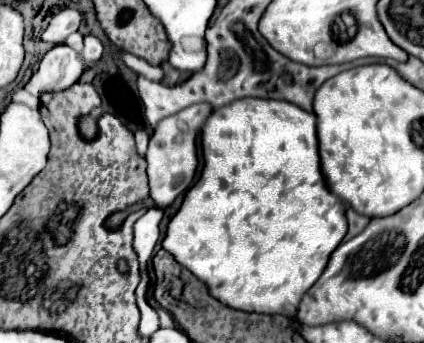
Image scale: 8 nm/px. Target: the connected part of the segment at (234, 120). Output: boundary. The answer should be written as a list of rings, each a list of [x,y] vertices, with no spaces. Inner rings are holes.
[[[246,98],[246,100],[236,100],[236,102],[232,102],[232,104],[224,106],[224,108],[214,110],[212,116],[204,122],[204,126],[202,126],[202,156],[204,156],[204,168],[202,168],[200,180],[198,180],[198,182],[186,192],[180,210],[178,210],[176,216],[170,220],[170,224],[168,224],[168,228],[166,228],[166,236],[164,236],[164,240],[162,240],[162,248],[164,248],[166,252],[170,252],[170,254],[174,256],[174,260],[176,260],[180,266],[184,266],[186,270],[190,270],[196,278],[200,278],[200,280],[208,286],[208,292],[210,292],[214,298],[218,298],[222,304],[226,304],[226,306],[230,306],[230,308],[240,308],[240,310],[244,310],[244,312],[258,312],[258,314],[284,314],[284,316],[288,316],[290,320],[294,320],[294,310],[298,308],[298,304],[300,304],[304,292],[306,292],[306,290],[308,290],[308,288],[320,278],[320,274],[322,274],[324,268],[326,268],[326,262],[328,262],[330,254],[338,248],[338,244],[342,242],[342,238],[344,238],[344,234],[346,234],[346,230],[348,230],[348,226],[346,226],[346,216],[344,216],[344,204],[342,204],[336,196],[332,196],[332,192],[326,188],[326,184],[324,184],[324,176],[322,176],[322,172],[320,172],[318,136],[316,136],[316,116],[310,114],[310,112],[306,112],[306,110],[302,110],[300,106],[296,106],[296,104],[292,104],[292,102],[266,100],[266,98]]]

